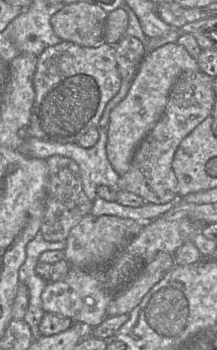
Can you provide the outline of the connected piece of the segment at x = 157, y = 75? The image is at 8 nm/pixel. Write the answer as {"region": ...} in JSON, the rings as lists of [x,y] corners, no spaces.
{"region":[[[168,43],[146,53],[127,95],[110,112],[110,120],[107,125],[107,157],[119,175],[128,171],[138,145],[161,118],[173,83],[185,71],[201,70],[196,59],[178,43]]]}

